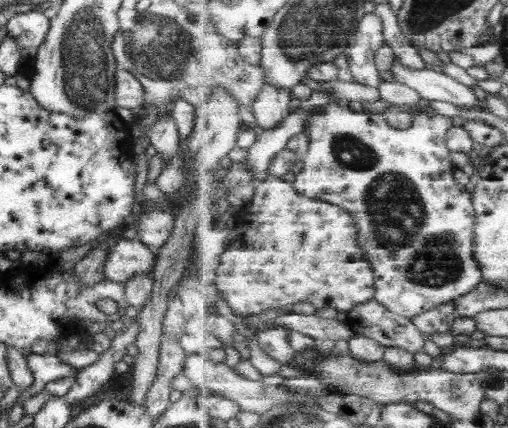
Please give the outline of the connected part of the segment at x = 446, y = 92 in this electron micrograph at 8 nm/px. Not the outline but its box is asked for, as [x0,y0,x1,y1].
[390,59,487,111]

